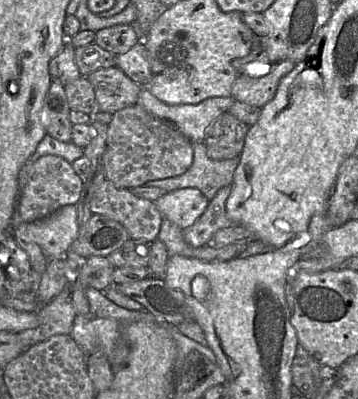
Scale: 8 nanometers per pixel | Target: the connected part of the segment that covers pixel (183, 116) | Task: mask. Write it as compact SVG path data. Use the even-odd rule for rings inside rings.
M142 88L135 105L152 115L173 124L192 143L203 142L209 125L229 111L235 102L233 97L208 98L196 105L169 105Z

